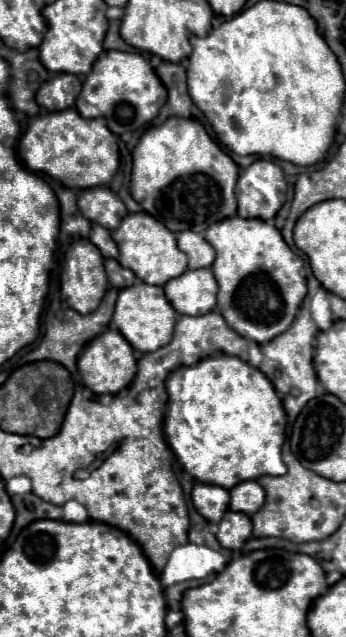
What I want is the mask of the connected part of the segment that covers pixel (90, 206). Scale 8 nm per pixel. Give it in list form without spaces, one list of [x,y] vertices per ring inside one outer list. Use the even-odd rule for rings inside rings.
[[[91,187],[83,189],[77,199],[79,211],[85,219],[103,225],[105,229],[117,229],[119,221],[127,215],[123,201],[115,195],[115,209],[113,209],[113,191],[107,187]]]

